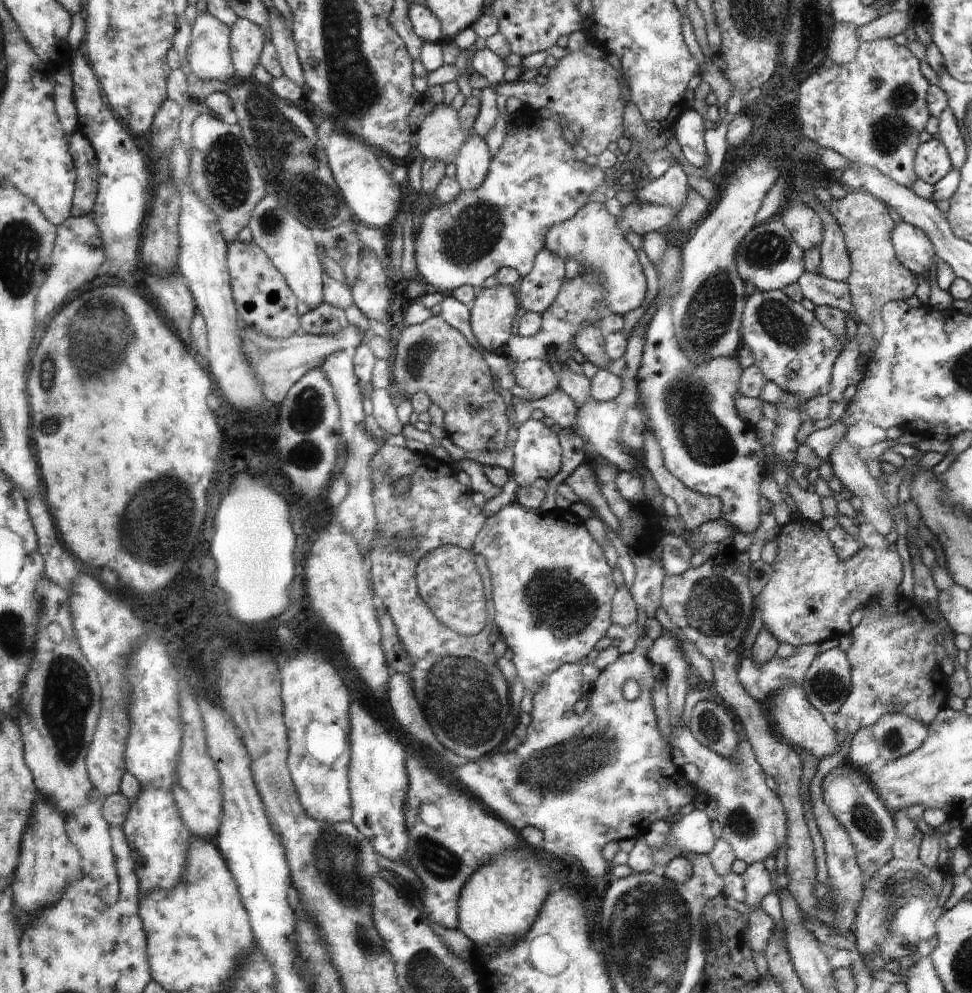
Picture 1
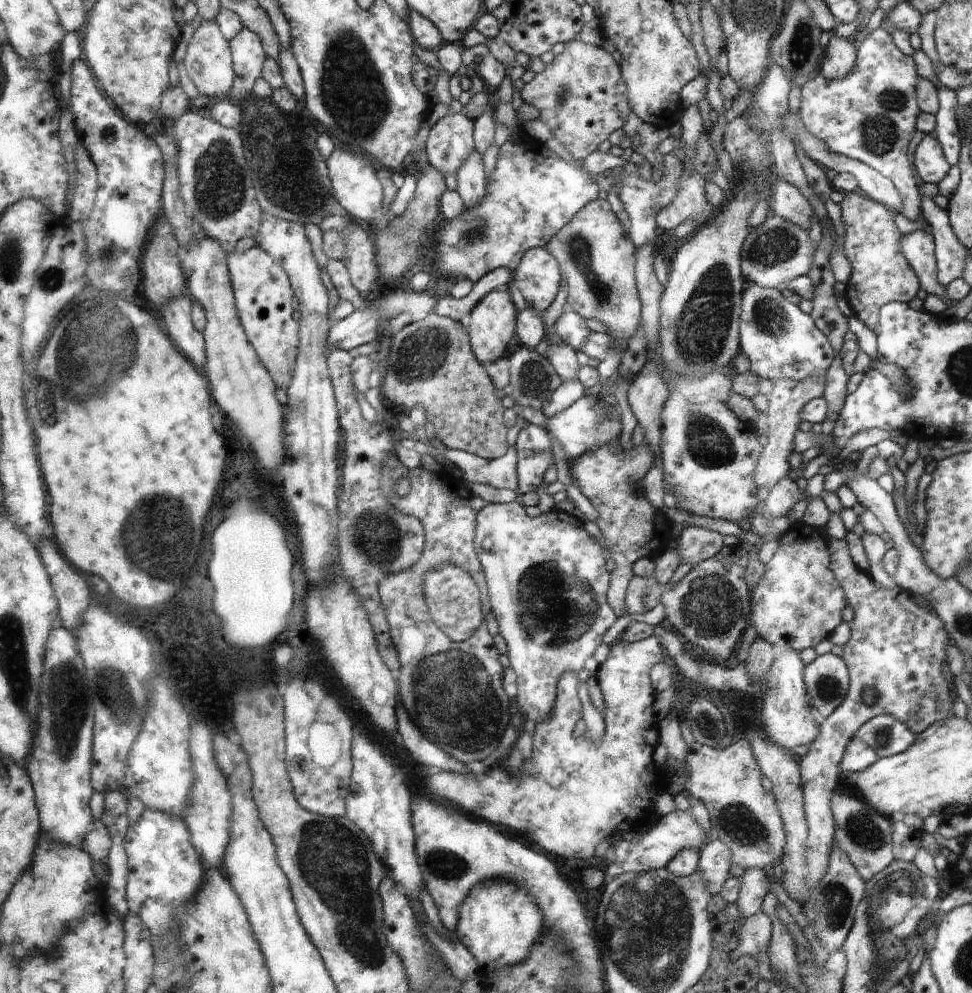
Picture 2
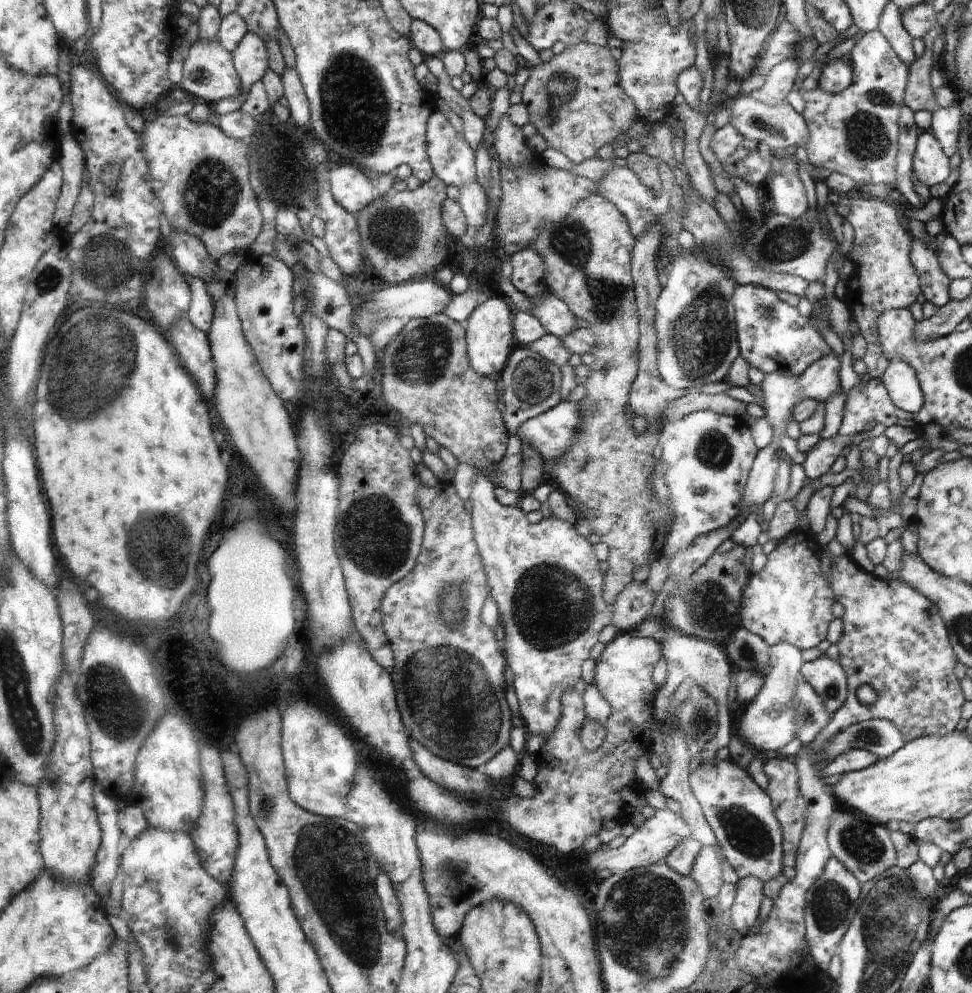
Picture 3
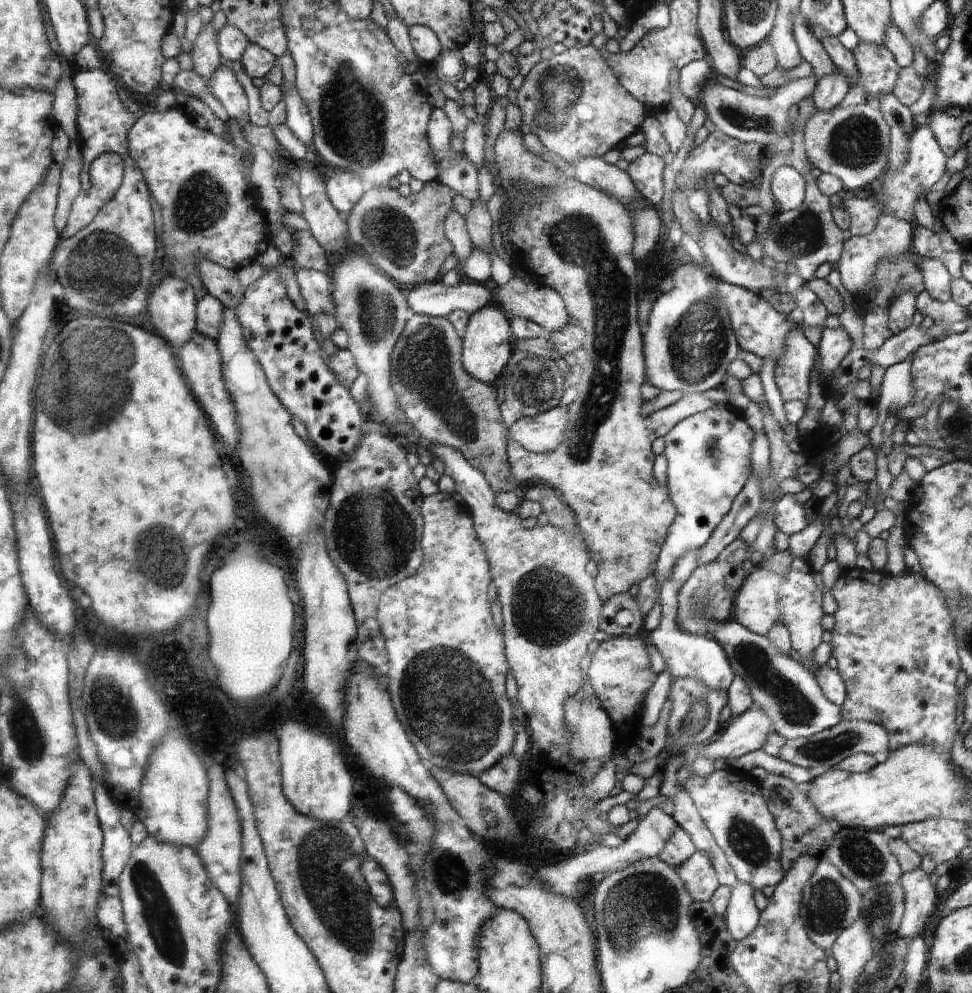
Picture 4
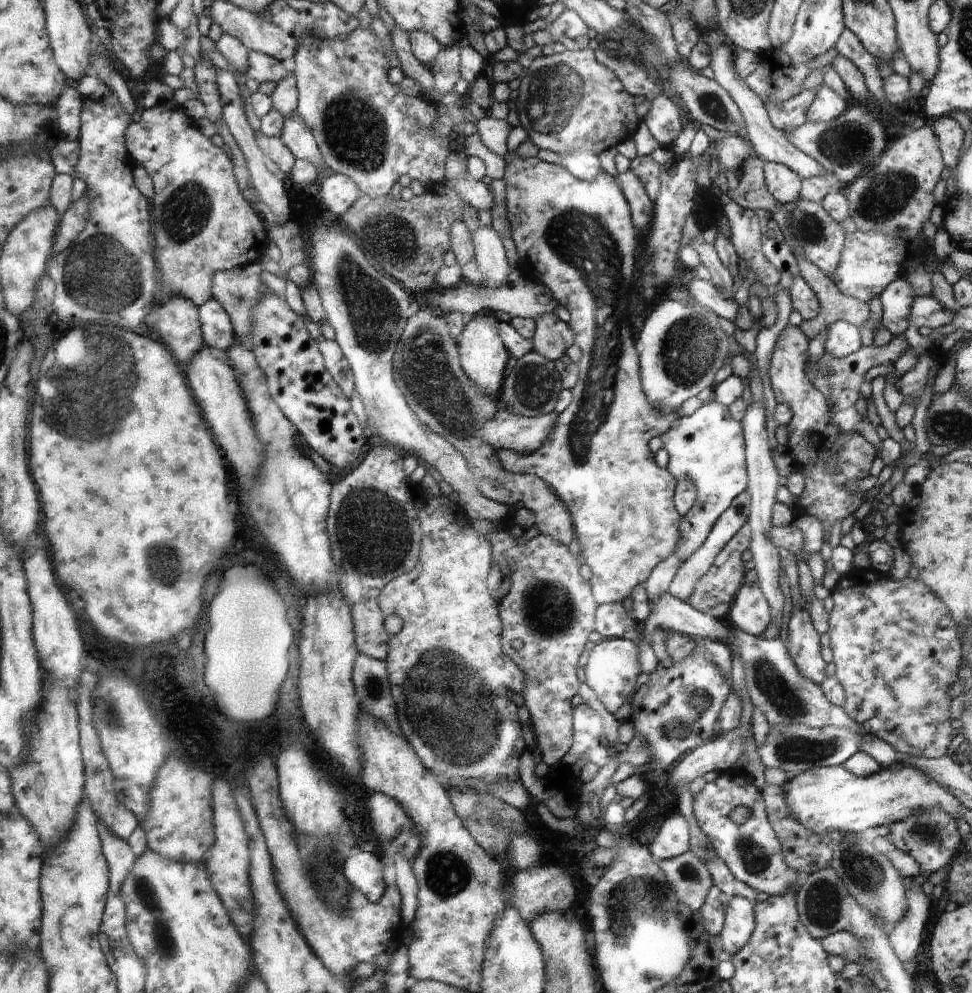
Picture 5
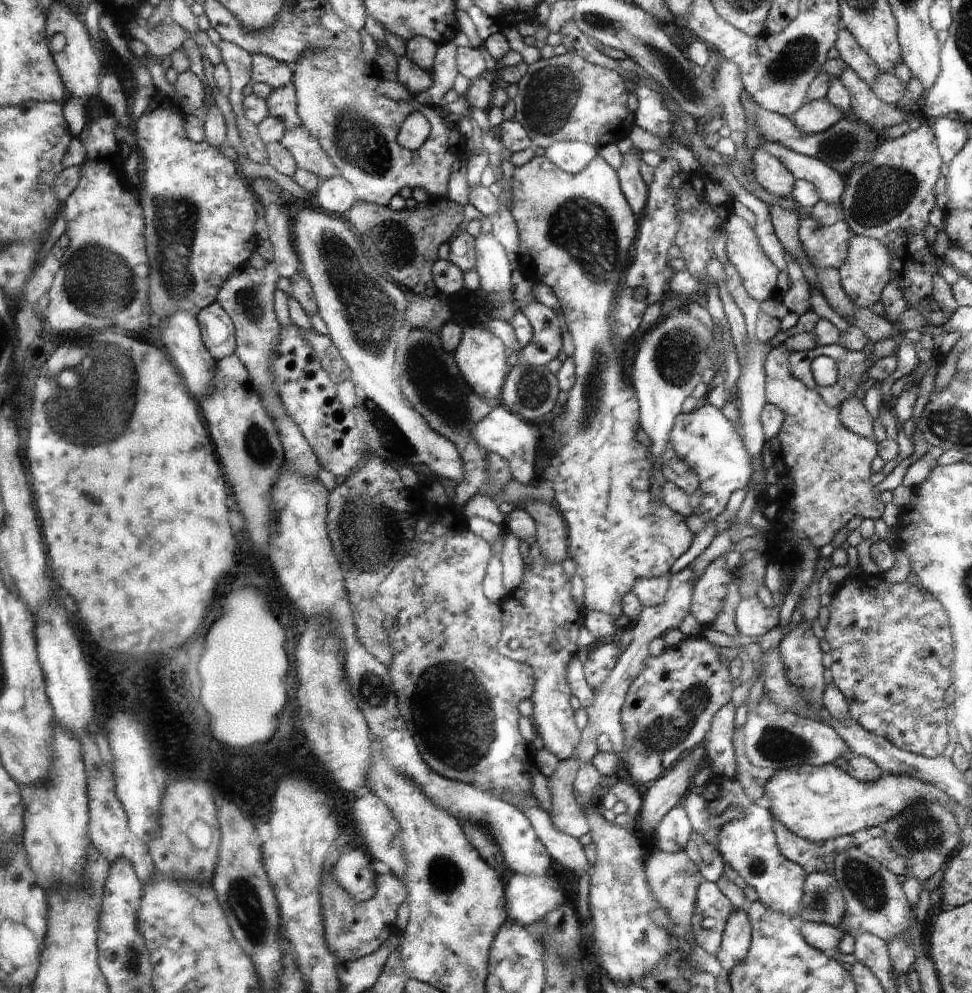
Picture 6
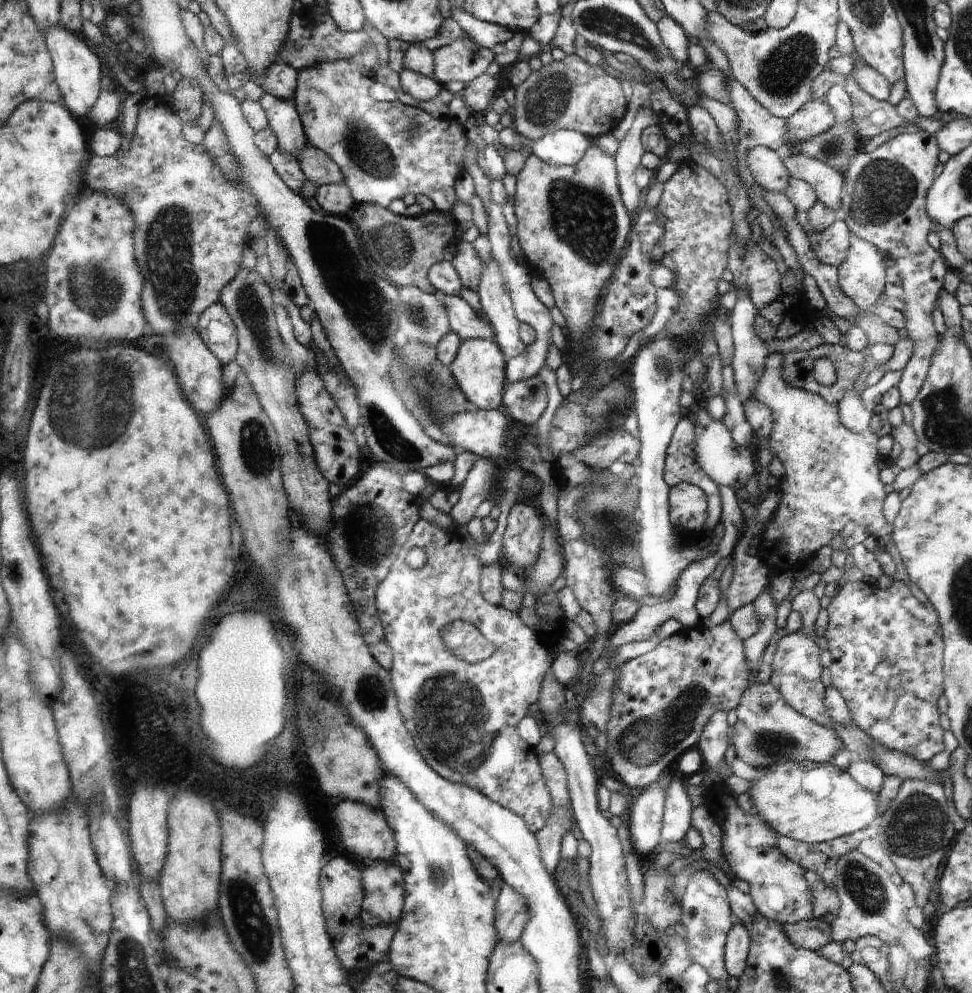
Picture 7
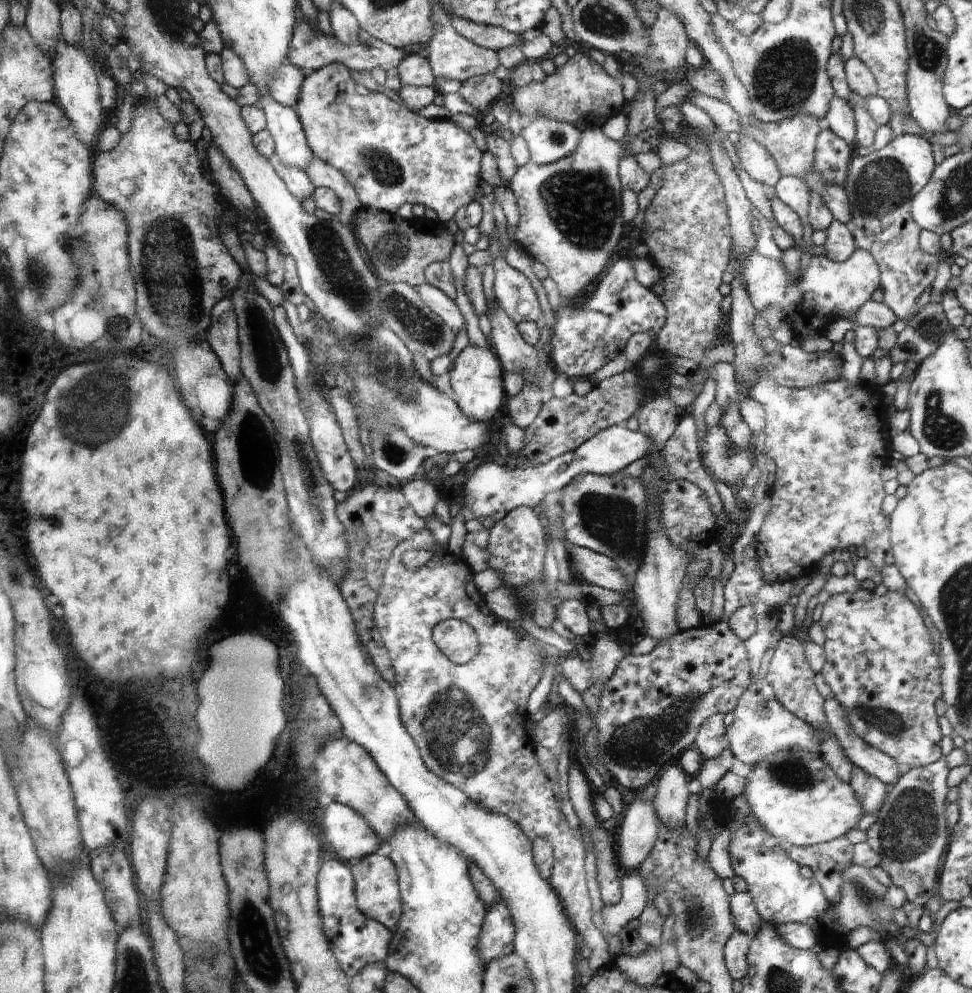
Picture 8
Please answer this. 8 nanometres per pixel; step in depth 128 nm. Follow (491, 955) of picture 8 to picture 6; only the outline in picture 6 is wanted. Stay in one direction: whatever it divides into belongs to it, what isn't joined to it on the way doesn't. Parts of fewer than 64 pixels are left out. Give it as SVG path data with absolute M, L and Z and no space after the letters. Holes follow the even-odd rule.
M551 871L550 874L542 874L542 876L520 876L520 875L514 875L514 876L509 876L509 879L507 881L507 885L506 885L506 902L509 903L509 912L510 912L510 920L511 922L517 923L518 926L522 926L525 927L527 929L531 929L532 926L534 926L538 921L541 921L542 919L545 918L545 916L547 914L550 914L550 912L552 912L552 910L558 910L561 909L562 906L564 906L564 904L567 904L568 901L570 901L570 894L568 894L568 900L566 900L566 902L564 902L564 892L566 892L566 890L564 890L564 888L562 888L562 884L560 882L558 882L558 880L556 880L556 876L554 876L554 874L552 874L552 872L556 872L556 871Z

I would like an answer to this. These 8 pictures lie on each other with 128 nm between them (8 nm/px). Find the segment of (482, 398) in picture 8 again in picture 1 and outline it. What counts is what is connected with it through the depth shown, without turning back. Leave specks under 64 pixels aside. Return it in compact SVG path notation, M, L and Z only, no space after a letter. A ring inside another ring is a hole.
M498 284L481 288L471 306L470 324L474 338L488 354L506 346L512 337L512 322L518 310L518 300L508 286Z

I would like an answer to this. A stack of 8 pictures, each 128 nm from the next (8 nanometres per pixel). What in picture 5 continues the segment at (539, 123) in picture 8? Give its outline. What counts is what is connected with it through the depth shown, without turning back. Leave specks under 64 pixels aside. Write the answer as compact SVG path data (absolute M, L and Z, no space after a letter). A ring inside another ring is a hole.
M571 150L560 153L559 164L570 174L586 182L594 182L605 170L600 166L600 158L586 150Z

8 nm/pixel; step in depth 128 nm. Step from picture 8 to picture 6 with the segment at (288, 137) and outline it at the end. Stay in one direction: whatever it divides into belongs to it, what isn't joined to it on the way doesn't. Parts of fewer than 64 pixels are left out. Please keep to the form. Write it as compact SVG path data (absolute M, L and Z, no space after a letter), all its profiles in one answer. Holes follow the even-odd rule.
M292 83L274 89L266 100L269 105L269 114L280 119L286 128L296 128L302 124L297 113L297 96Z

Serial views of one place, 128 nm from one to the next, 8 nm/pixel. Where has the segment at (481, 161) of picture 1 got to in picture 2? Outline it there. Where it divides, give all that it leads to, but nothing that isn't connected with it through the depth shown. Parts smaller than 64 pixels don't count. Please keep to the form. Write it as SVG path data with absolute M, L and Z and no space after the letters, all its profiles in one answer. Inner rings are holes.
M474 150L466 158L460 170L455 175L457 180L456 192L462 198L465 208L472 208L486 196L488 186L488 174L484 170L483 155Z

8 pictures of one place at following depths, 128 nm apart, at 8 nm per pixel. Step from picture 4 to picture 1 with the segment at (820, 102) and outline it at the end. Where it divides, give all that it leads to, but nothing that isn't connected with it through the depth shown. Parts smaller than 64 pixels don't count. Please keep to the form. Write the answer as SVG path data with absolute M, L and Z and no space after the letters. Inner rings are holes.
M839 26L834 28L829 37L827 58L832 60L836 66L848 64L857 56L860 40L857 30Z

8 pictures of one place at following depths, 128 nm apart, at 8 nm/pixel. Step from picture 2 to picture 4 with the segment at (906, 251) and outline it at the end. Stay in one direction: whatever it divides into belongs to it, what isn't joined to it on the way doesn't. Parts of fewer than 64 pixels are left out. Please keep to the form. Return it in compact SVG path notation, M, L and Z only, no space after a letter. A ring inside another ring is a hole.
M916 256L917 266L924 272L925 291L940 302L948 302L951 300L951 282L952 276L942 260L938 258L921 258Z

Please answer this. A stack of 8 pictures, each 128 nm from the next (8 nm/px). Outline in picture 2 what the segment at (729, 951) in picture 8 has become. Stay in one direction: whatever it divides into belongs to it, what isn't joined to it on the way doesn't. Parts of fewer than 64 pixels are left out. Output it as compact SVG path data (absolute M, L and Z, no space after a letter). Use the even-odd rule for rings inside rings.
M760 868L746 869L740 877L737 906L744 918L761 912L764 897L770 890L770 877Z

